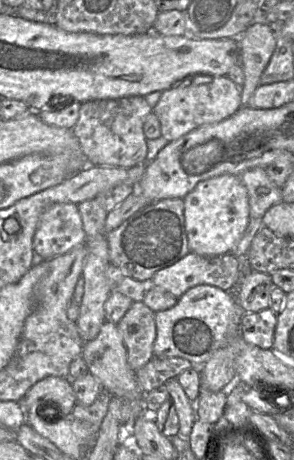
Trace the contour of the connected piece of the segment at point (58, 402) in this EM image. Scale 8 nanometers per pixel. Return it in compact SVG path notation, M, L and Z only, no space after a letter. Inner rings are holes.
M48 376L34 384L18 403L21 404L26 419L26 411L37 407L38 415L45 421L52 421L63 416L71 416L77 404L70 377ZM52 407L49 414L45 408Z

